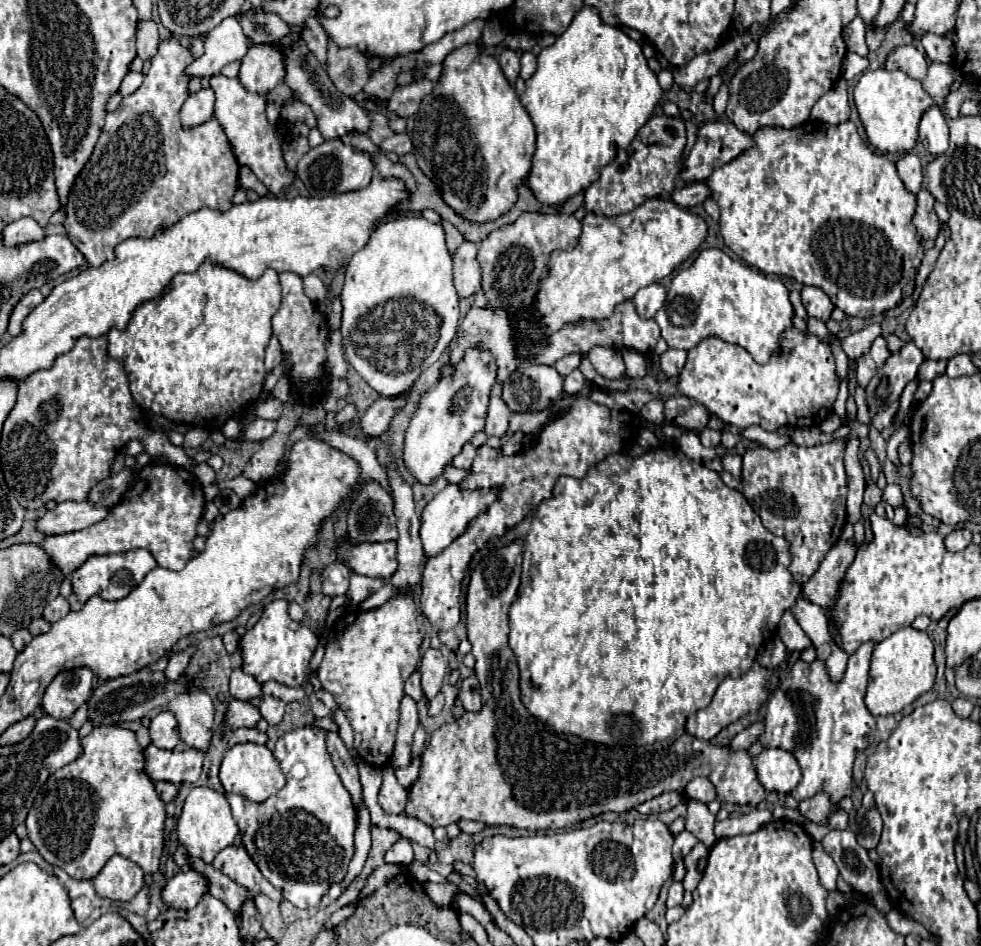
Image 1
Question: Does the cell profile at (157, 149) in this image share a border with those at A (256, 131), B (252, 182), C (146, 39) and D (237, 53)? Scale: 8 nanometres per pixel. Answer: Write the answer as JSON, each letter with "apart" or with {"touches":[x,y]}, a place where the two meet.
{"A":{"touches":[229,141]},"B":{"touches":[238,176]},"C":{"touches":[156,50]},"D":{"touches":[187,67]}}

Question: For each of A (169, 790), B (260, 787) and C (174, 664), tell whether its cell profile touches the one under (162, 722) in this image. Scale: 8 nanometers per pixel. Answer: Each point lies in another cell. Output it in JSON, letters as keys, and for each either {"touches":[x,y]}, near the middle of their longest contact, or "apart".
{"A":"apart","B":"apart","C":"apart"}

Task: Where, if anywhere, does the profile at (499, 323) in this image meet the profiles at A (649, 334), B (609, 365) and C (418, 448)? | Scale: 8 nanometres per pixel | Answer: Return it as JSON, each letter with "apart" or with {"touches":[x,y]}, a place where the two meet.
{"A":{"touches":[511,328]},"B":"apart","C":{"touches":[483,348]}}

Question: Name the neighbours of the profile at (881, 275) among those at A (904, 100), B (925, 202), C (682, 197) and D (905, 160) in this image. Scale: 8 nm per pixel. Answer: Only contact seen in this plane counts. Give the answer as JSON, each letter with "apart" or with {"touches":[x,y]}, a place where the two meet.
{"A":{"touches":[878,150]},"B":{"touches":[913,217]},"C":{"touches":[709,188]},"D":{"touches":[901,179]}}

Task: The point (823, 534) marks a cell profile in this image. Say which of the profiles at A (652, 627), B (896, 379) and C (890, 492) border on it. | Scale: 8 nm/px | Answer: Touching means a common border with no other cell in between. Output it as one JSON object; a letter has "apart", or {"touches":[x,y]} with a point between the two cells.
{"A":{"touches":[773,534]},"B":"apart","C":"apart"}

